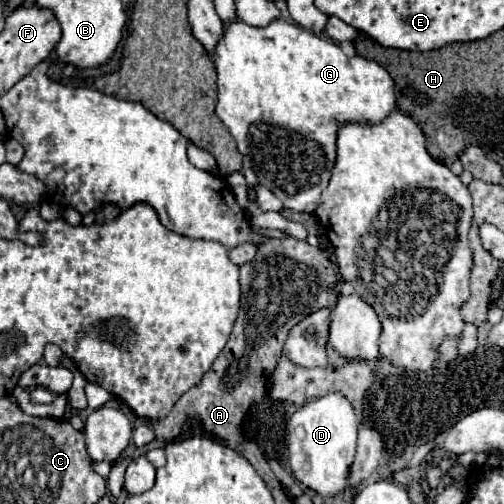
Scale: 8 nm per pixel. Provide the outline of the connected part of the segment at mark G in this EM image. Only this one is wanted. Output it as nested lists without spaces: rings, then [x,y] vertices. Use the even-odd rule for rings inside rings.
[[[233,19],[233,21],[225,23],[223,25],[223,35],[221,35],[221,39],[219,39],[219,43],[215,45],[215,51],[213,51],[213,65],[215,65],[215,71],[217,71],[217,107],[215,107],[215,113],[223,121],[223,125],[231,131],[233,139],[237,141],[237,147],[239,147],[241,155],[249,155],[251,167],[253,167],[259,183],[263,183],[269,191],[273,191],[273,195],[277,199],[281,199],[283,209],[315,213],[315,209],[321,205],[321,195],[327,189],[331,169],[333,169],[333,163],[335,163],[335,139],[337,139],[337,127],[341,123],[351,123],[351,121],[379,123],[381,119],[385,119],[385,115],[389,115],[389,111],[395,109],[393,79],[379,63],[363,59],[359,55],[347,57],[335,41],[329,41],[325,37],[317,37],[313,31],[307,31],[301,25],[287,23],[283,19],[273,19],[267,27],[251,27],[251,25],[243,23],[241,19]]]

